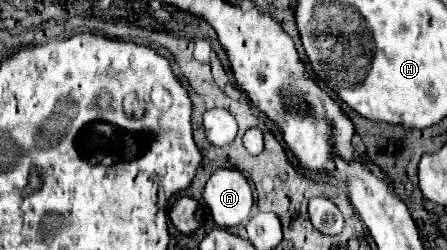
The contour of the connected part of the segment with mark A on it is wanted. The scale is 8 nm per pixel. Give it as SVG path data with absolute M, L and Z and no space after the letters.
M234 168L216 170L206 182L202 198L218 228L234 228L246 222L250 208L254 206L248 178Z

